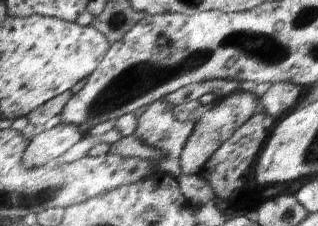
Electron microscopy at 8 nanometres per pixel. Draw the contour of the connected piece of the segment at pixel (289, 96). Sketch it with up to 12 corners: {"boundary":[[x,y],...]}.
{"boundary":[[276,83],[258,99],[278,122],[299,105],[301,85]]}

